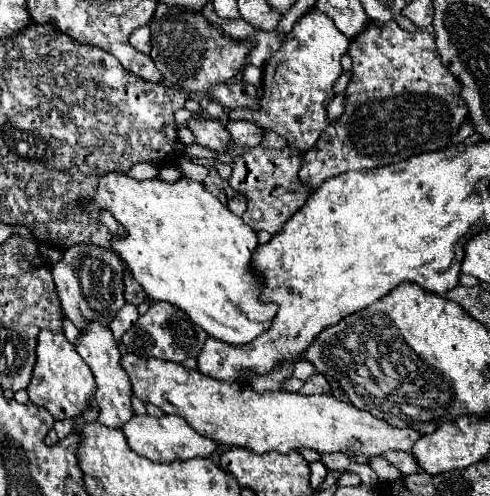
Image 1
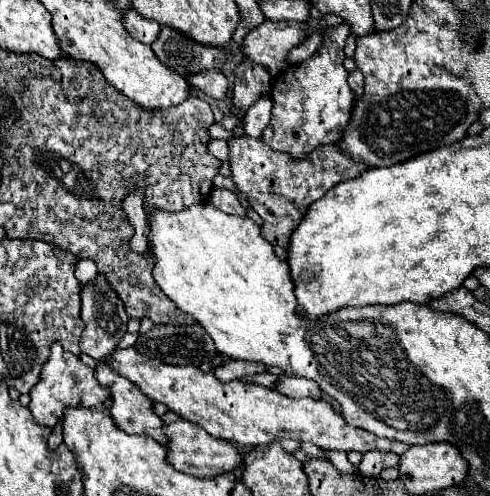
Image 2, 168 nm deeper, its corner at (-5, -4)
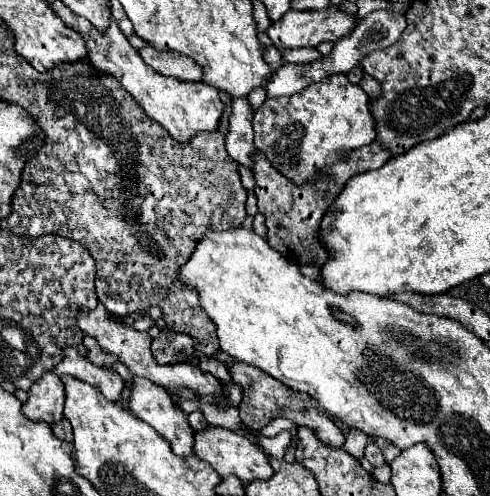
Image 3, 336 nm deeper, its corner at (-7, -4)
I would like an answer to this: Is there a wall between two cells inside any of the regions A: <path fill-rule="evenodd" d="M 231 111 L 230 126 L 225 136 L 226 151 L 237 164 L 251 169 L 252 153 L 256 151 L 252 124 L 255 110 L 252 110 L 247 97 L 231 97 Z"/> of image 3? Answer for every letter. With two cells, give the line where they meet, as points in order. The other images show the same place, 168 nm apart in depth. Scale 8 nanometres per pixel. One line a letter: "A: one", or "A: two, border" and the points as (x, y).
A: one

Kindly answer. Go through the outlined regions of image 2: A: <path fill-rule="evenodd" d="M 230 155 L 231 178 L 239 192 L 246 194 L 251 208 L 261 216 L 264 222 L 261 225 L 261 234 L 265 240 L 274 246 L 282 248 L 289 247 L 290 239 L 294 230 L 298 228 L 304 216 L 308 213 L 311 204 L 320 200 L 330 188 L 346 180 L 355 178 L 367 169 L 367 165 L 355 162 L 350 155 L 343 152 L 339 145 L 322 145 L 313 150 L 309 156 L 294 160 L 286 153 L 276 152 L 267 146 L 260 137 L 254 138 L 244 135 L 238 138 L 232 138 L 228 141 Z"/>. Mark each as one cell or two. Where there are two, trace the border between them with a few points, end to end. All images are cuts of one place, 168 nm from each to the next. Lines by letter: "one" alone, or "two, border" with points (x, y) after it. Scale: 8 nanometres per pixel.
A: one

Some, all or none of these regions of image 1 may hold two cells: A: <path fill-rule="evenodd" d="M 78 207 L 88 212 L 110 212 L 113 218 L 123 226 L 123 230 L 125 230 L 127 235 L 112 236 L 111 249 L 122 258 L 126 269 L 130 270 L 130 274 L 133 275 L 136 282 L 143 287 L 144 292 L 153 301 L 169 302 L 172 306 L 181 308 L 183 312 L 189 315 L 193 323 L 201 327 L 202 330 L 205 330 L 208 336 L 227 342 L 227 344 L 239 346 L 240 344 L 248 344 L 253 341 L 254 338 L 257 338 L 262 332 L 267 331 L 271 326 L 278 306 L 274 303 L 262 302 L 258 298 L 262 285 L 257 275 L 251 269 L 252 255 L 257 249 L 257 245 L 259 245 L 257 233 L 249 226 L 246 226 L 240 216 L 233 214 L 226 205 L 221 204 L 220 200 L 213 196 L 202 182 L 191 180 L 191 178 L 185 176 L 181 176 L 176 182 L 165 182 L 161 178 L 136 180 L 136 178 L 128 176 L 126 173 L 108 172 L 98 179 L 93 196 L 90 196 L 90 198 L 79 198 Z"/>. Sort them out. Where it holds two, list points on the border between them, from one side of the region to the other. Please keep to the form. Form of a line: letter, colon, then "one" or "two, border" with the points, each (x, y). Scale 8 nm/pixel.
A: one

